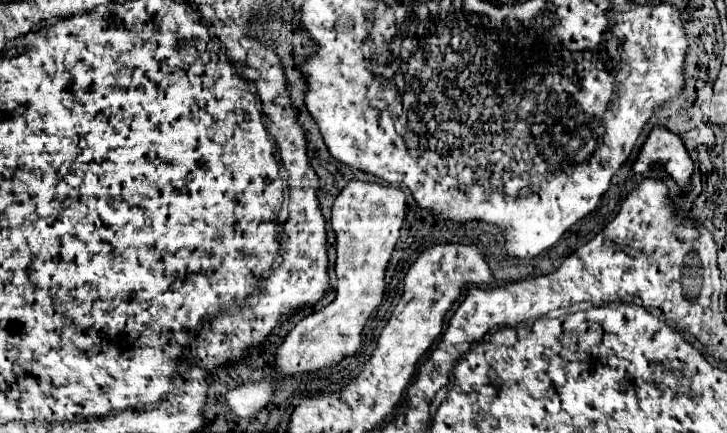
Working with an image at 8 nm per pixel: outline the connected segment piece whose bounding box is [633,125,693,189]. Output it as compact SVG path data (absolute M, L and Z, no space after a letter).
M657 125L647 135L635 163L635 173L645 173L651 163L661 163L669 175L681 185L683 189L689 187L689 179L693 173L693 161L683 145L683 141L669 129Z

